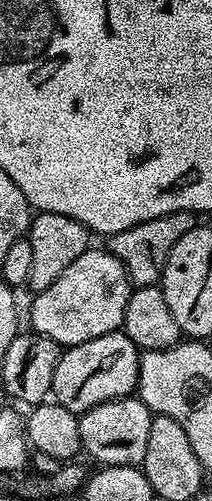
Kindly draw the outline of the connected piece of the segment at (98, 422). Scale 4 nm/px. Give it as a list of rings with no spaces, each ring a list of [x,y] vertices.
[[[138,396],[118,397],[101,403],[89,411],[78,414],[81,431],[82,452],[88,453],[93,460],[104,465],[142,466],[145,459],[145,447],[149,443],[149,427],[153,414]]]

